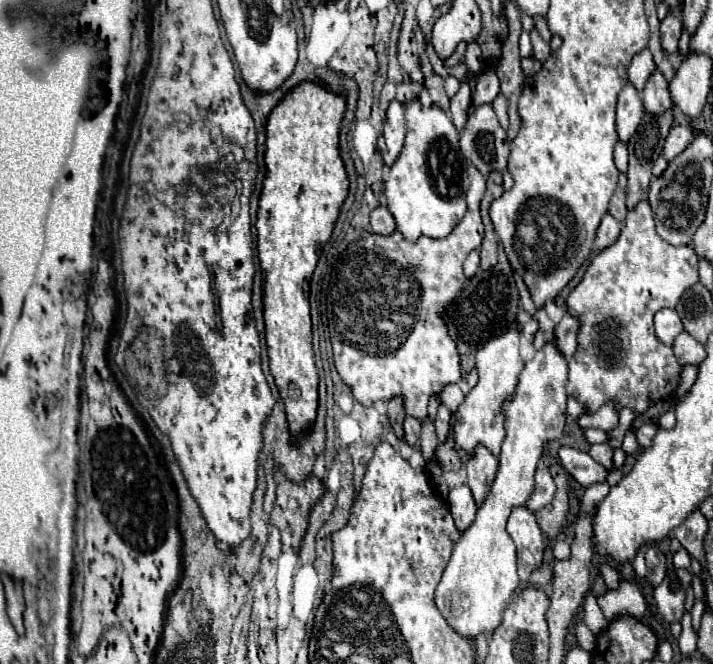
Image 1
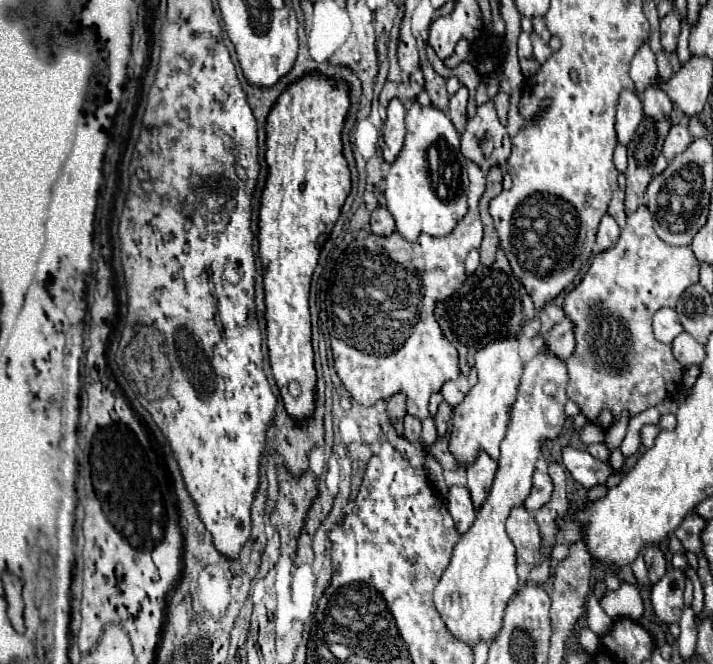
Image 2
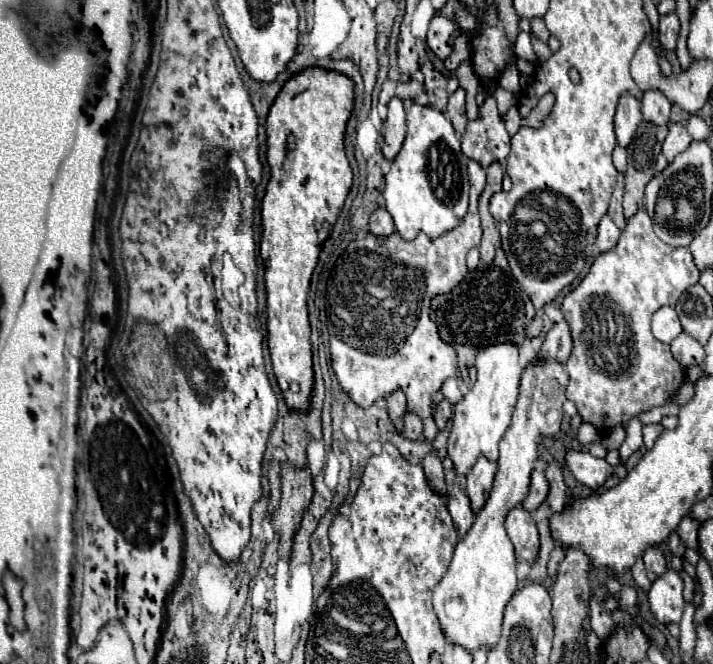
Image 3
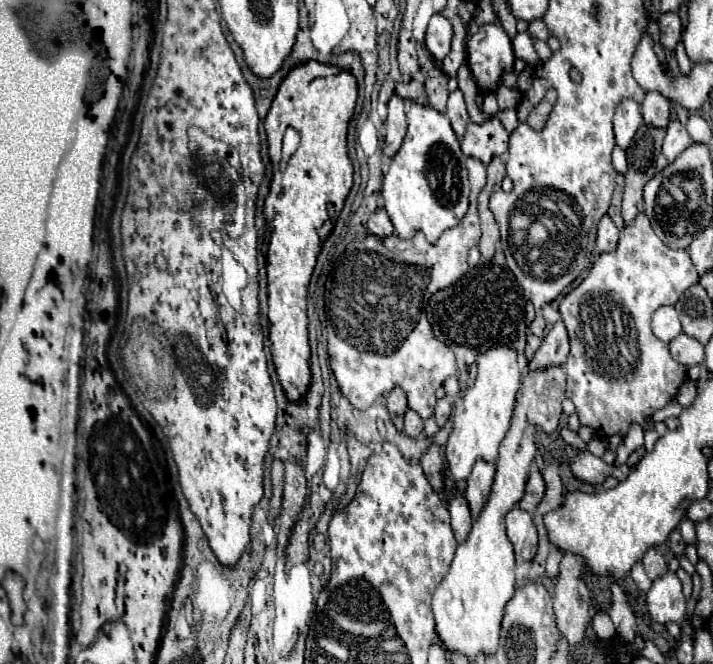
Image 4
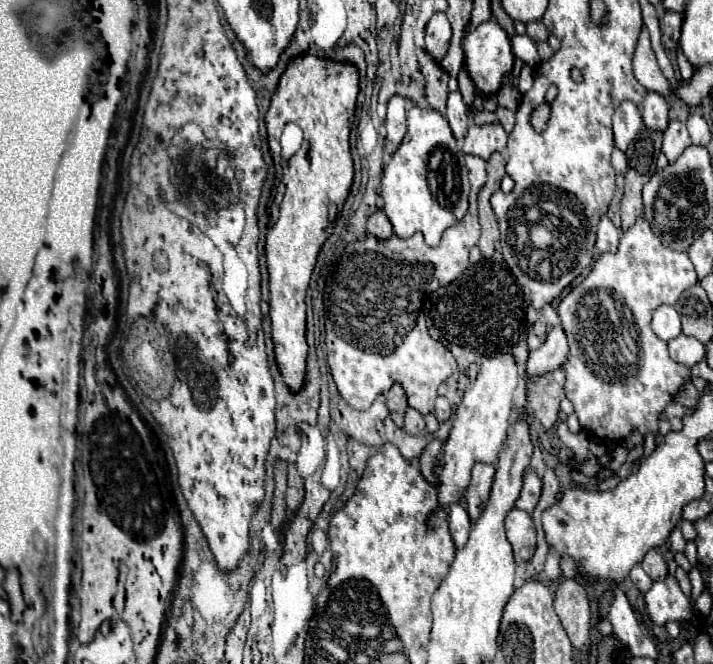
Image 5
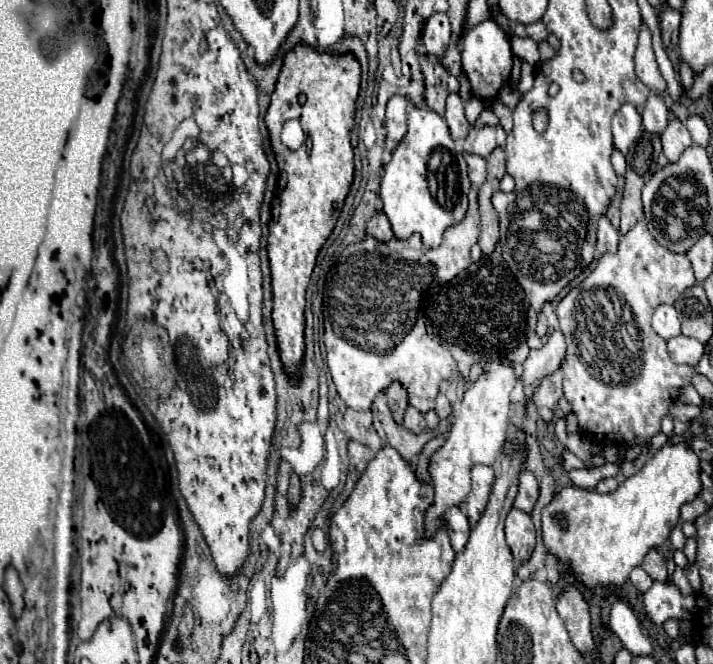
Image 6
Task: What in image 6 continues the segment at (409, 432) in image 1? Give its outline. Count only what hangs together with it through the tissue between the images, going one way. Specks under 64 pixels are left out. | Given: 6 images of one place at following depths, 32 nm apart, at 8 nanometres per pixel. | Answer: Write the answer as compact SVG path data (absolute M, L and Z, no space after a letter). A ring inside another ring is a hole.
M408 406L406 408L406 416L404 416L404 426L412 432L424 432L426 430L426 420L424 420L424 414L418 412L416 408Z

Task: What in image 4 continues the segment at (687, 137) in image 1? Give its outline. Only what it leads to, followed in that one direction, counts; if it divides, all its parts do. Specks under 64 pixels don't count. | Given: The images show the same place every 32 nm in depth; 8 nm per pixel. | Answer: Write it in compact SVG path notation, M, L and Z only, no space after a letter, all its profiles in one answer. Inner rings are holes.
M672 120L666 128L666 138L662 144L662 154L668 158L668 162L674 162L676 156L680 152L684 152L690 144L692 144L692 140L686 132L686 126L680 124L678 120Z

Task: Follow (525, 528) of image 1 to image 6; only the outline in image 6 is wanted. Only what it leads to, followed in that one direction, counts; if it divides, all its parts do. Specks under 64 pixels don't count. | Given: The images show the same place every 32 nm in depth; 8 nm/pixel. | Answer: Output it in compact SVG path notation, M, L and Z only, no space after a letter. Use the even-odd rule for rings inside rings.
M512 508L506 516L506 542L512 550L512 556L516 562L524 562L530 558L534 544L536 544L536 532L530 516L526 512L520 512L518 508Z

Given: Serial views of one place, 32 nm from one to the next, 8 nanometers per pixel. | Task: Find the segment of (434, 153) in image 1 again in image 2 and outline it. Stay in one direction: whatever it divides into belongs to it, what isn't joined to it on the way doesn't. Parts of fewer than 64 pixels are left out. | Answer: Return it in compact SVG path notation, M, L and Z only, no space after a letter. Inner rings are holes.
M414 102L406 112L406 140L386 176L386 208L396 220L402 238L414 242L418 234L446 236L464 218L468 204L466 158L460 152L460 134L448 116L434 106Z

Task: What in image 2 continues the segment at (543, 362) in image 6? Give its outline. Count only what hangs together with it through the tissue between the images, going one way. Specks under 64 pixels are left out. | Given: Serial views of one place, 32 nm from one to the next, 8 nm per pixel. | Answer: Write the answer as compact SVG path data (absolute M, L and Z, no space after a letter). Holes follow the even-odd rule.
M564 318L560 324L556 324L548 332L544 348L548 352L552 352L554 356L558 356L560 360L568 360L568 356L572 356L572 352L574 352L574 332L572 332L572 322L568 318Z

